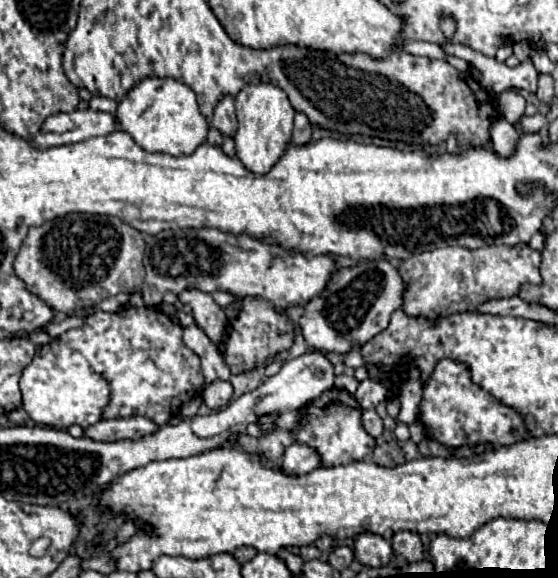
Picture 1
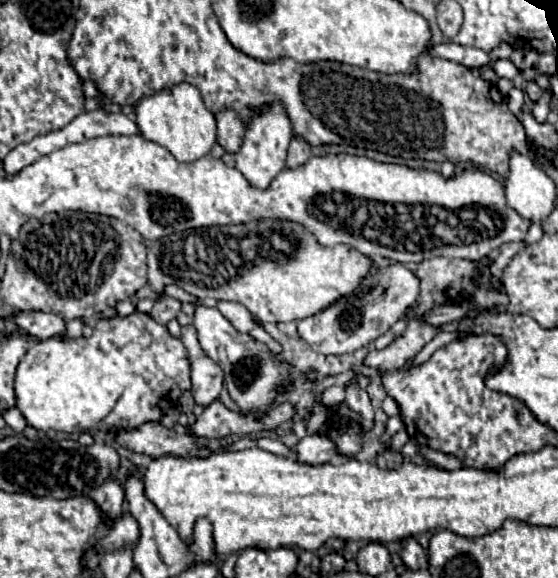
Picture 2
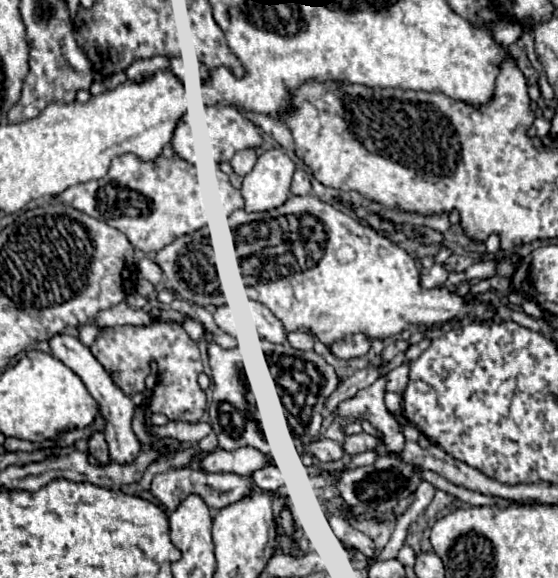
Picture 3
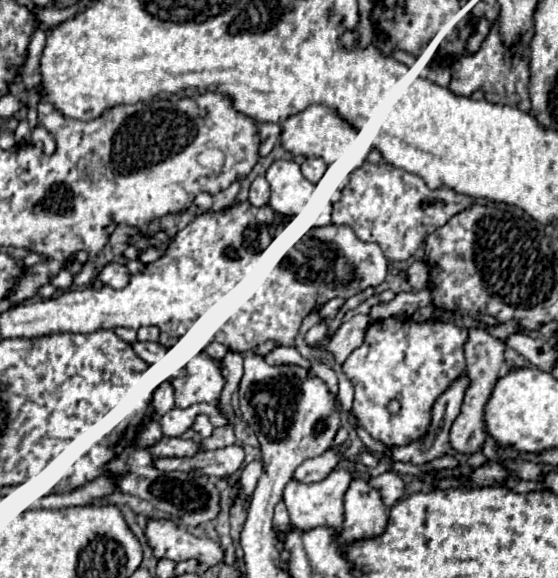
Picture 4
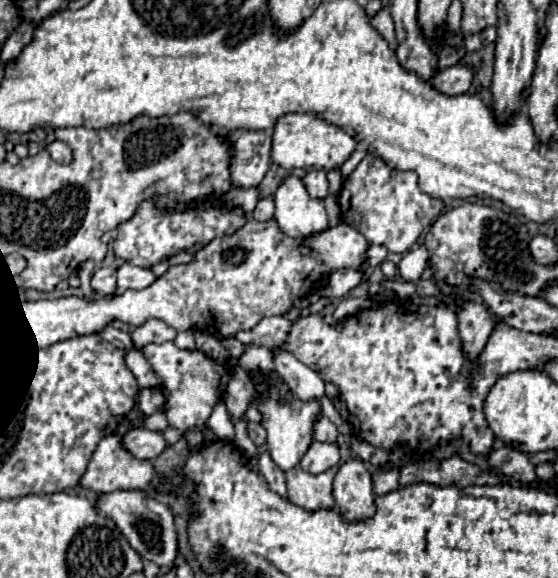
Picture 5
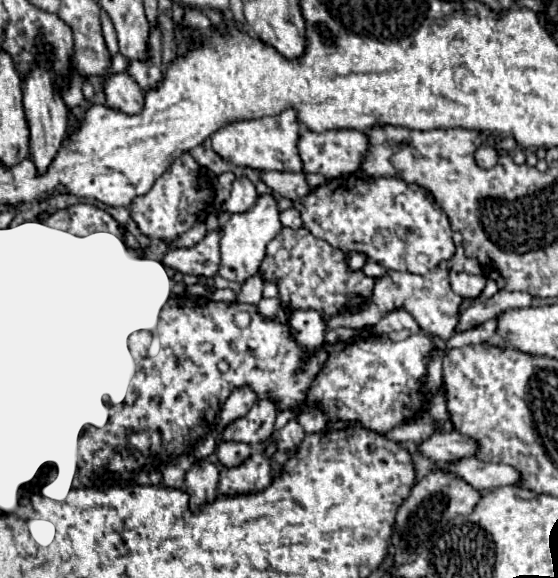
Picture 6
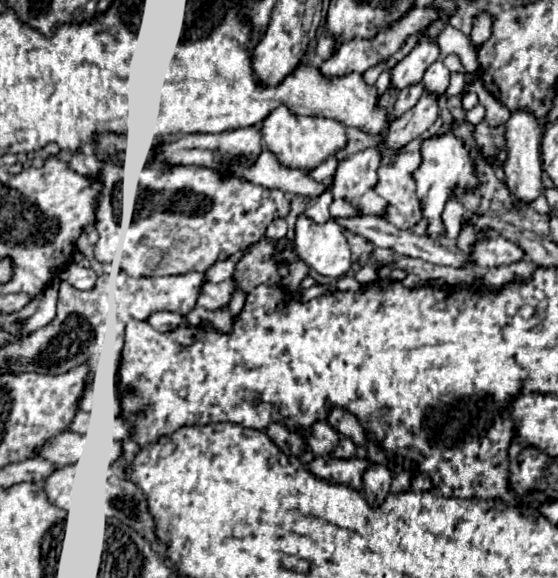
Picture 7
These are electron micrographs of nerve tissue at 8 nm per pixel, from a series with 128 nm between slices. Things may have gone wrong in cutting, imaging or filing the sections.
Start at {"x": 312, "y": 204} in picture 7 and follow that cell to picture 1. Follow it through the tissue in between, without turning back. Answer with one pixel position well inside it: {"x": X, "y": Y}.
{"x": 225, "y": 119}

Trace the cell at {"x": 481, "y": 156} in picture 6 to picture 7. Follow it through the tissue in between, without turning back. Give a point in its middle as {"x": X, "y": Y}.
{"x": 162, "y": 221}

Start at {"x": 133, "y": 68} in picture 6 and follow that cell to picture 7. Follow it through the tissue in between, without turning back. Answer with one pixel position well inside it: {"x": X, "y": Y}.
{"x": 407, "y": 99}

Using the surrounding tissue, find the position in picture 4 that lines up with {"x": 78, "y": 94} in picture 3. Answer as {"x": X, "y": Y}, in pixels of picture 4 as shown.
{"x": 475, "y": 94}

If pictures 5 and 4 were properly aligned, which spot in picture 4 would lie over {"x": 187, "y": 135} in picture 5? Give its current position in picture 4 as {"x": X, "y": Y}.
{"x": 182, "y": 130}

